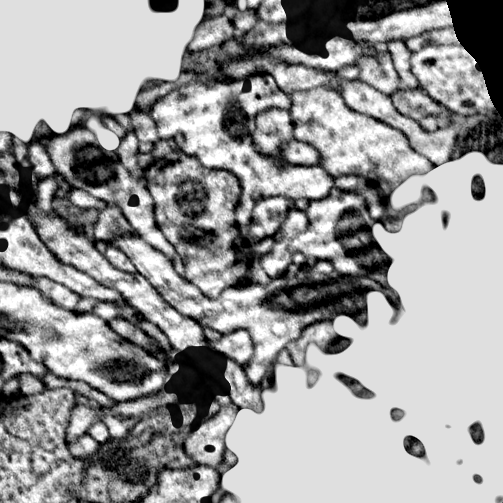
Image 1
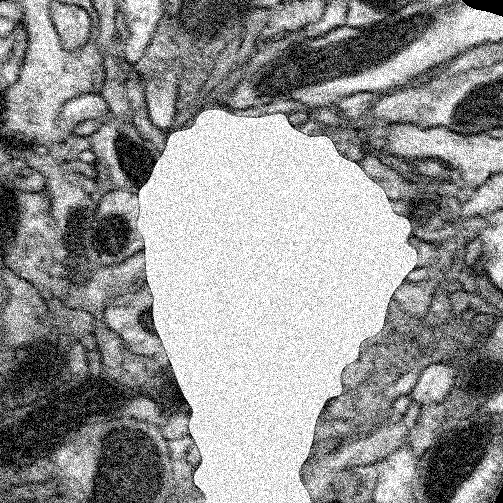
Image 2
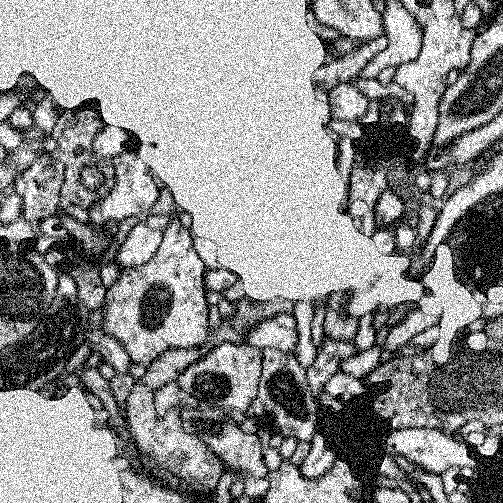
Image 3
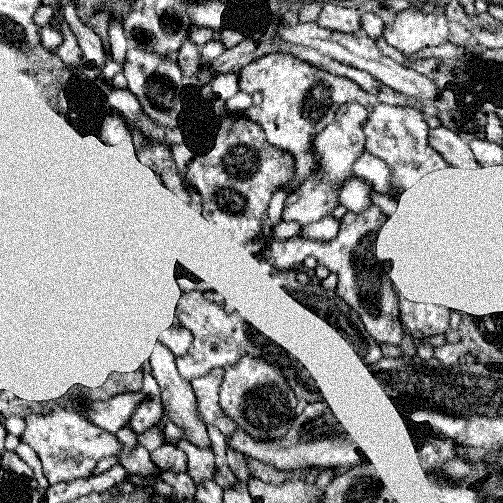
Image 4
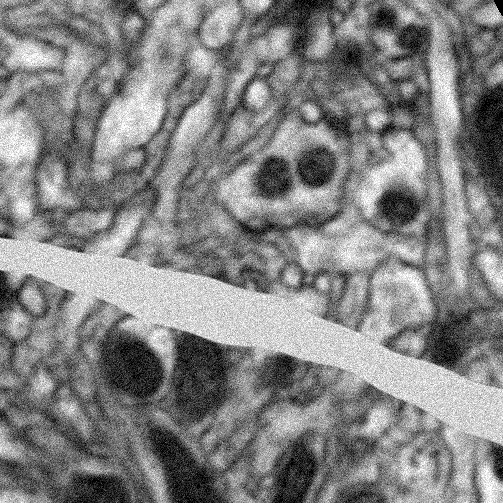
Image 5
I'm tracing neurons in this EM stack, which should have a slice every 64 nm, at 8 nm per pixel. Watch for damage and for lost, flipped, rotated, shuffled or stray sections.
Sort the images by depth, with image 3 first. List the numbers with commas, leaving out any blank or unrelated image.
3, 2, 1, 4, 5

